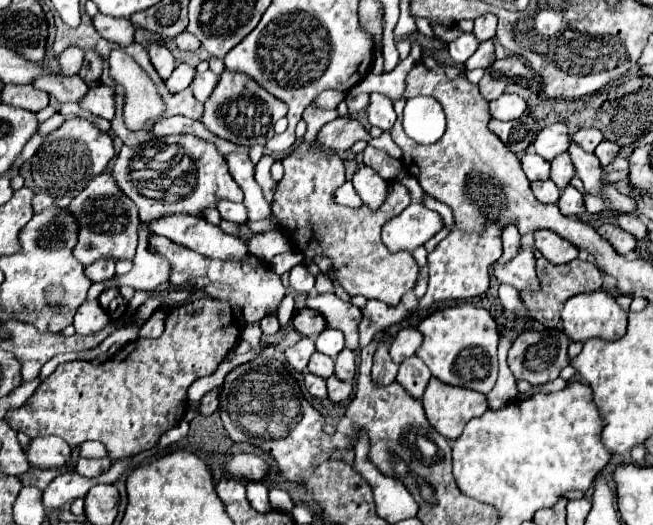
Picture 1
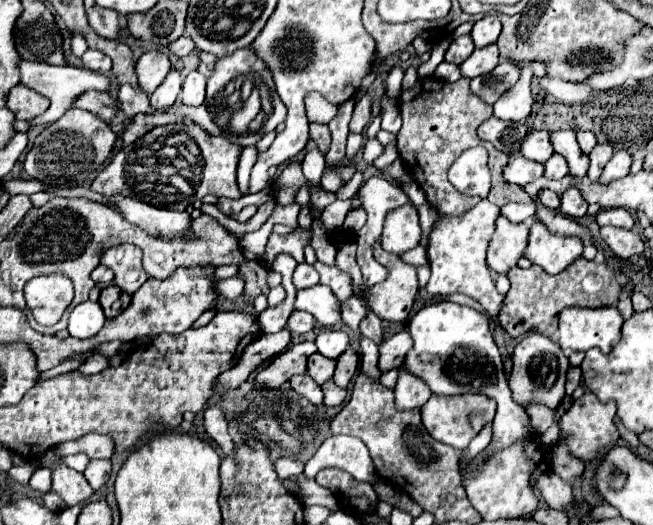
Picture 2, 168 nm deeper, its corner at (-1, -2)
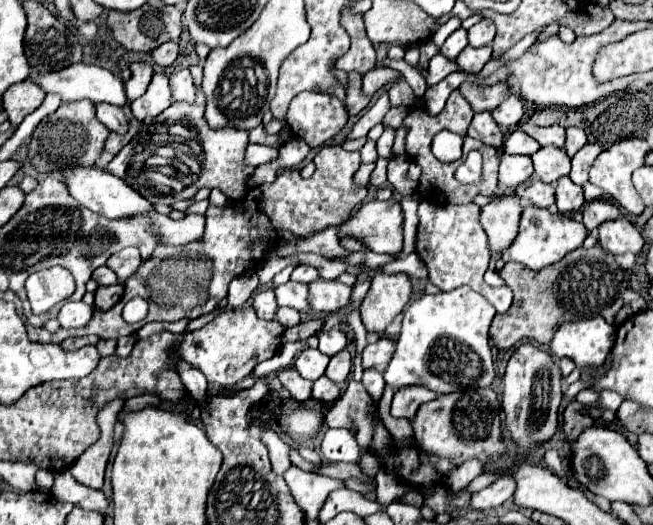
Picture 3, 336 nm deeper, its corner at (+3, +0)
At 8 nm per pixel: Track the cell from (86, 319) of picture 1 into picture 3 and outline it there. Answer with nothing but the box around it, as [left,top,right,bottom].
[58,302,92,328]

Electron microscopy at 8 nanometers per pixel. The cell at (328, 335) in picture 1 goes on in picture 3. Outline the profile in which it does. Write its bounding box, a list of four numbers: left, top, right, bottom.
[318,328,346,356]

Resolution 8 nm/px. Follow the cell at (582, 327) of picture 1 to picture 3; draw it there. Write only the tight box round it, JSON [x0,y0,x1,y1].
[550,316,616,368]

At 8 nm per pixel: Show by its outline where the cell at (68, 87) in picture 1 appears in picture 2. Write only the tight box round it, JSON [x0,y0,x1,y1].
[72,92,116,122]

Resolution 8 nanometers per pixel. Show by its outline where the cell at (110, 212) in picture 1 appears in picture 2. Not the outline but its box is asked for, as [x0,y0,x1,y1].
[100,244,148,294]

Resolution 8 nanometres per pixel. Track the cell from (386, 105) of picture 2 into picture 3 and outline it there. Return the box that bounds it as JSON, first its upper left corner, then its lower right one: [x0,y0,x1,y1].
[376,126,396,159]

